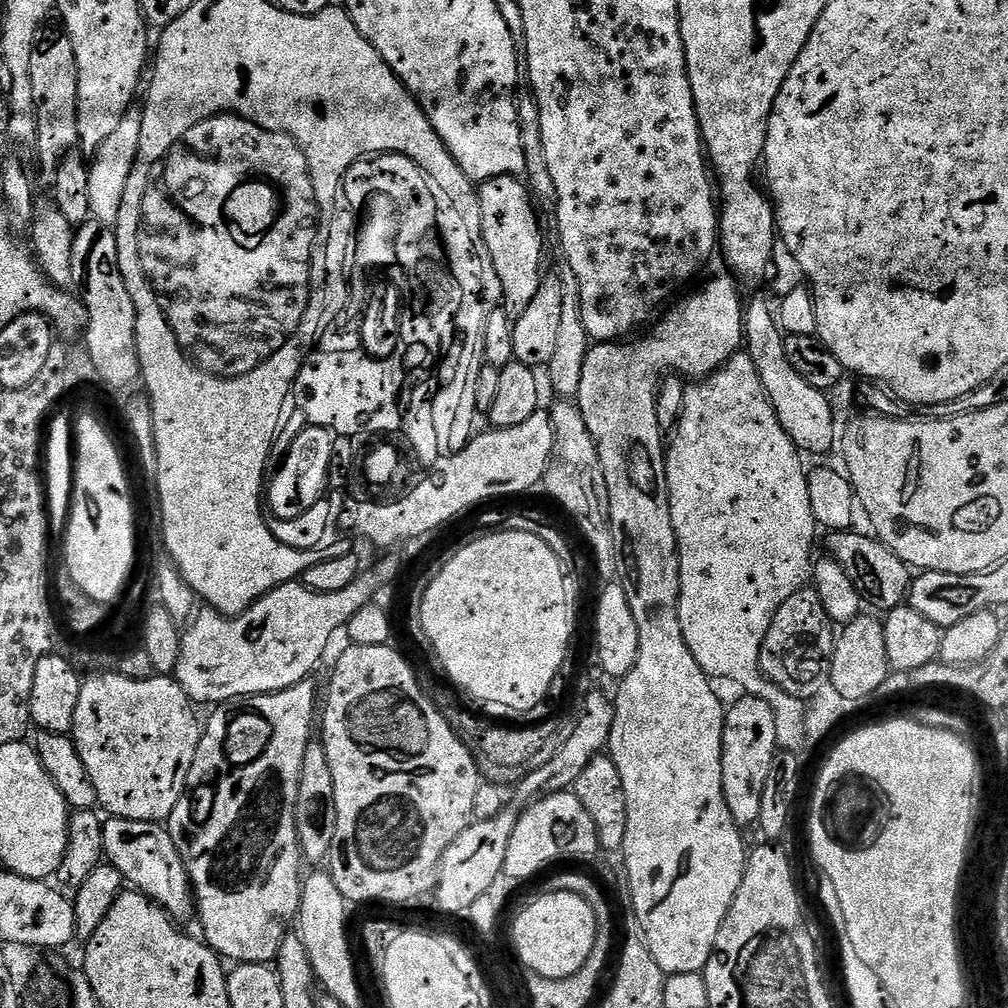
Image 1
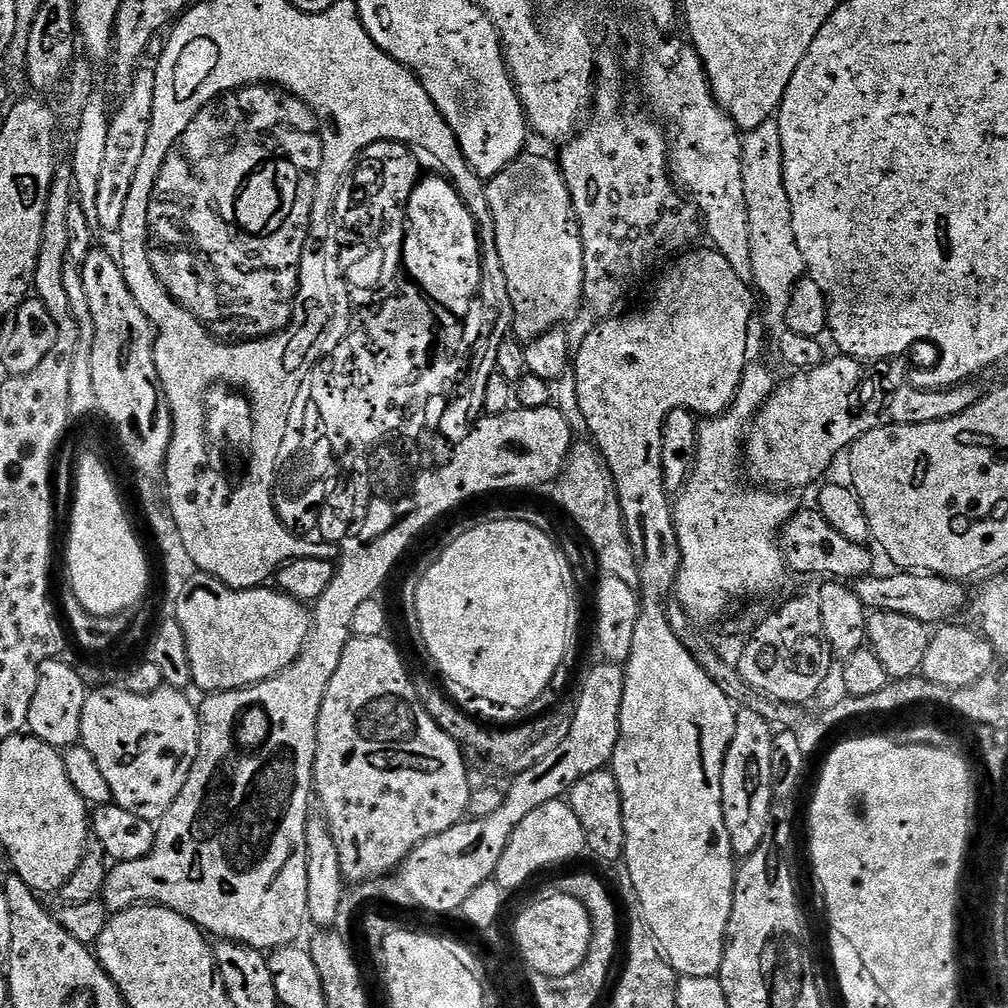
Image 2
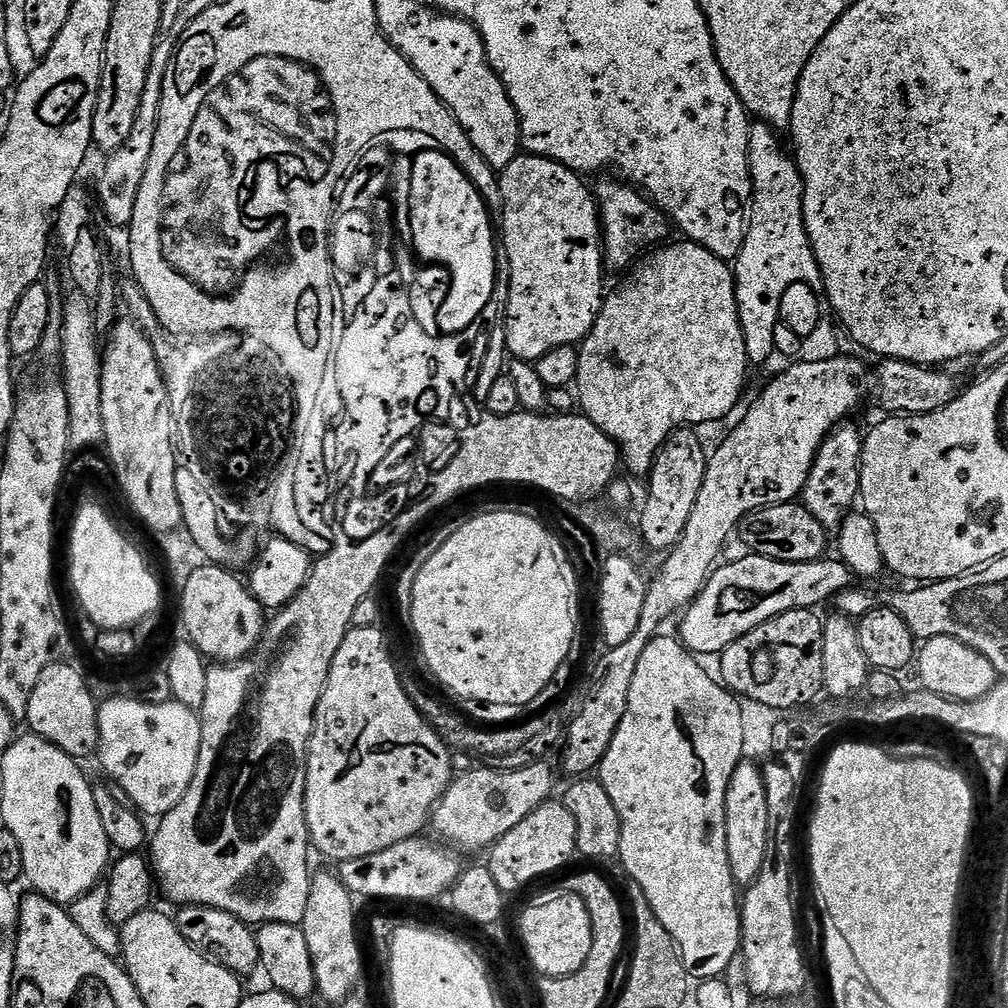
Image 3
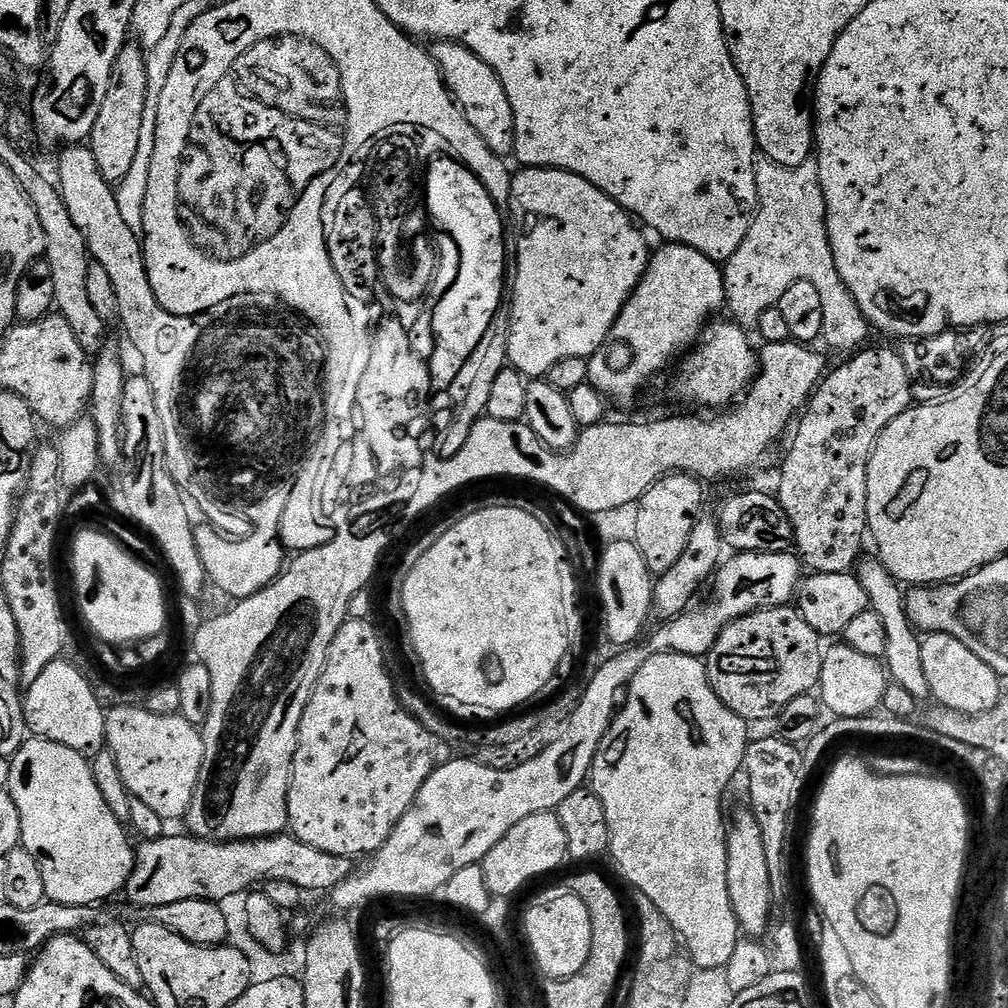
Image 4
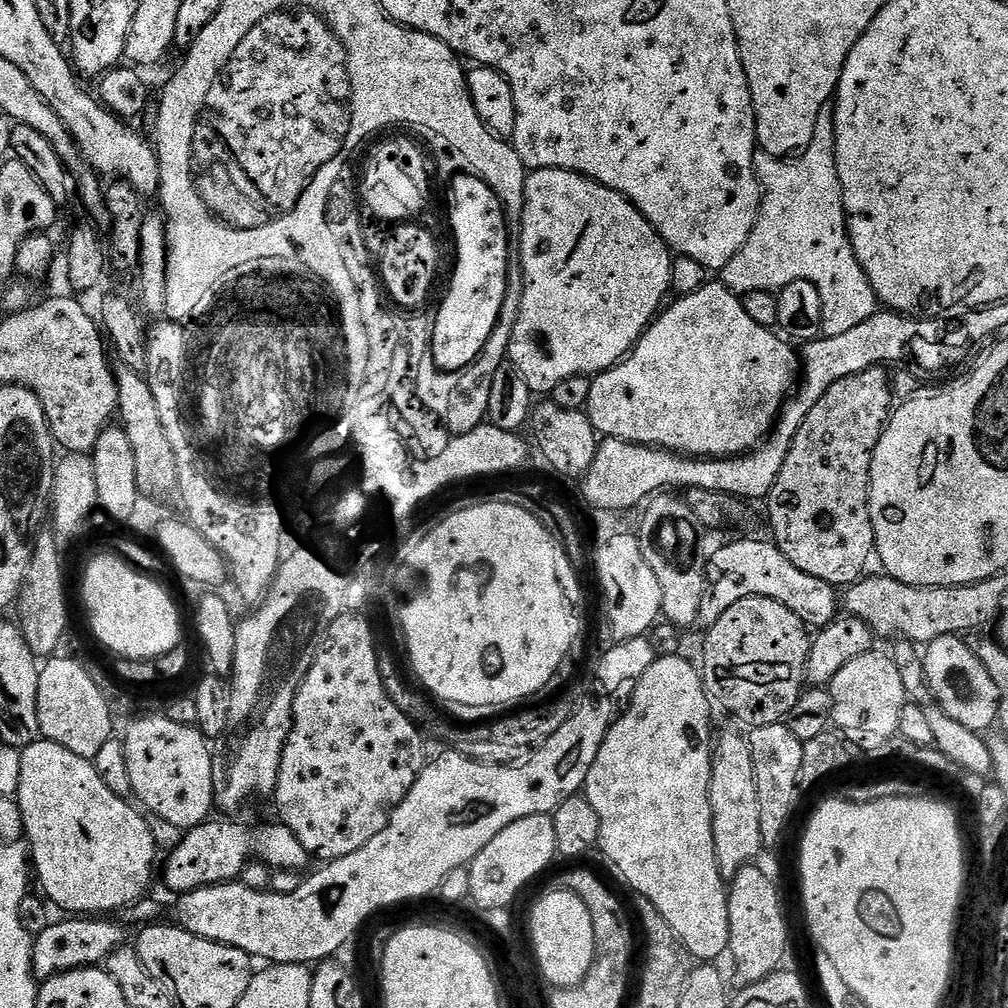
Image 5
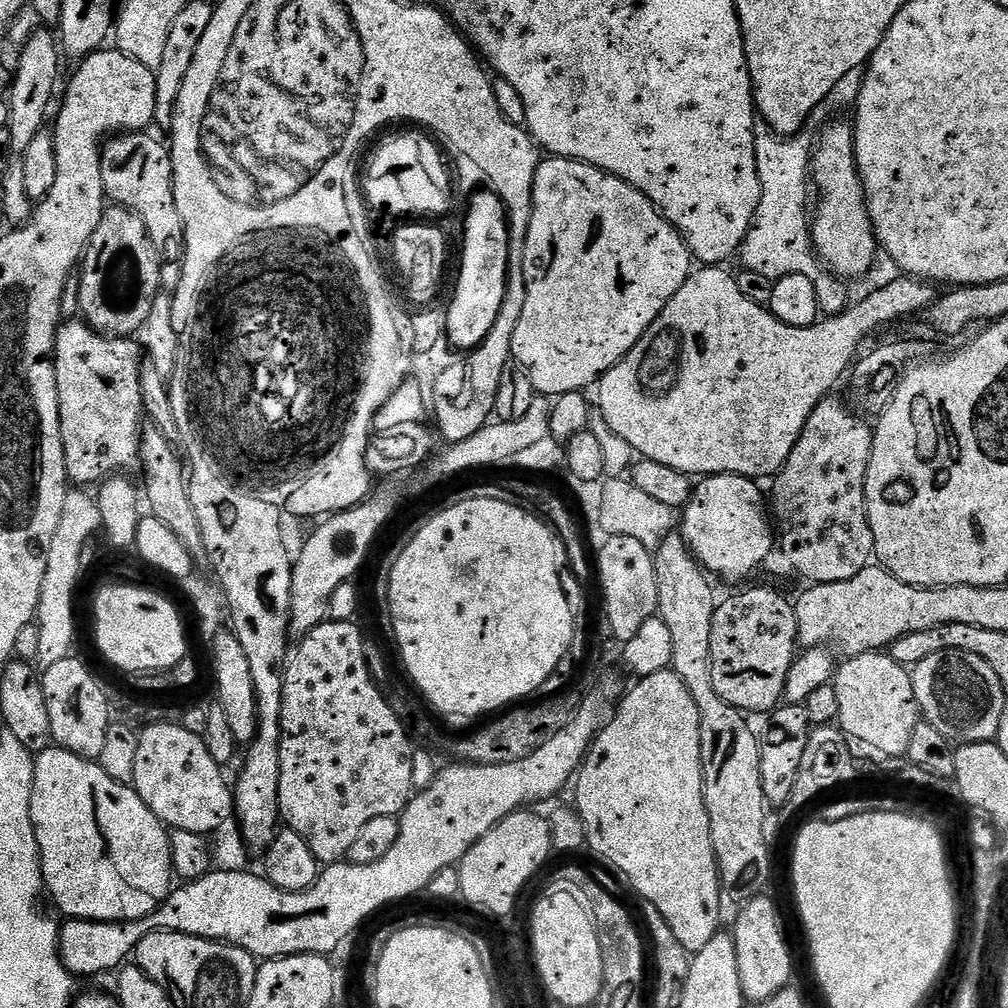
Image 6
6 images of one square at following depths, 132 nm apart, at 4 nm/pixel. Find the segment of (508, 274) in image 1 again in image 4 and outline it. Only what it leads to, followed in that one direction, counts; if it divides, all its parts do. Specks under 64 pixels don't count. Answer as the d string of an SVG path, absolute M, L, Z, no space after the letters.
M521 167L519 171L513 175L510 202L507 207L507 211L512 212L511 231L512 228L516 231L516 281L513 284L511 281L510 284L512 308L510 307L508 322L507 363L525 378L544 378L547 377L551 368L558 366L558 362L563 362L568 358L587 360L606 342L610 330L616 325L618 314L622 314L626 302L634 294L634 290L640 285L646 274L650 261L650 247L648 248L647 238L643 236L645 233L638 227L637 221L629 216L628 211L618 202L614 202L614 198L602 194L602 190L598 190L598 186L586 182L586 178L582 178L578 174L570 174L561 168Z

